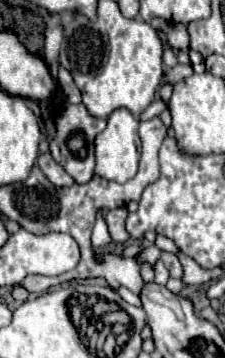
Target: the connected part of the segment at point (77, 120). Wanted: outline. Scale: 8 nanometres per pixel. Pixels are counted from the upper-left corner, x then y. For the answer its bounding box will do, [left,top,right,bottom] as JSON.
[51,104,107,184]

